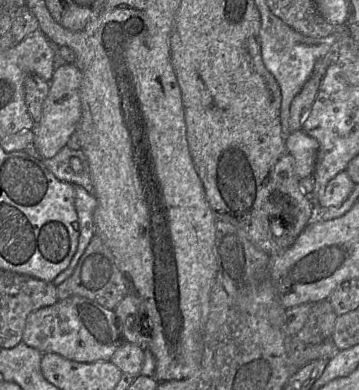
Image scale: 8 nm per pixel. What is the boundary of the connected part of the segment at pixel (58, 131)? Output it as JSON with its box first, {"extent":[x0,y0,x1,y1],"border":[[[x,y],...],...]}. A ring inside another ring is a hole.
{"extent":[33,63,83,159],"border":[[[65,63],[54,70],[49,81],[49,93],[43,105],[41,119],[33,129],[35,134],[33,143],[44,159],[56,156],[77,129],[82,114],[80,98],[82,79],[83,72],[74,63]]]}

